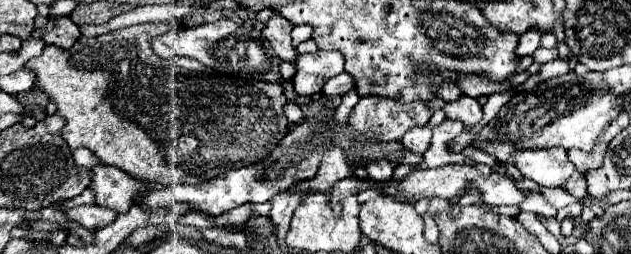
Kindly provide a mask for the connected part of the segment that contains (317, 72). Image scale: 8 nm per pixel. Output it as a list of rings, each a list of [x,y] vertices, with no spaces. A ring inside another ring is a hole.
[[[317,49],[315,53],[303,53],[297,57],[297,75],[295,91],[297,95],[311,97],[321,93],[327,79],[339,75],[343,71],[343,55],[339,51],[323,51]]]

